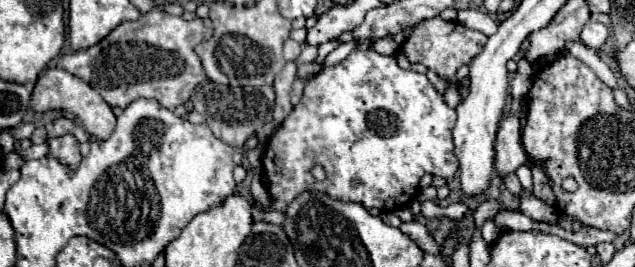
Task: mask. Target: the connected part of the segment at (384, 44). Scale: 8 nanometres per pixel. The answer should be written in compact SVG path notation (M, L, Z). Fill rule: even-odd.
M380 38L380 40L372 42L372 50L380 52L380 54L386 54L386 56L394 56L400 50L400 44L394 42L392 38Z

